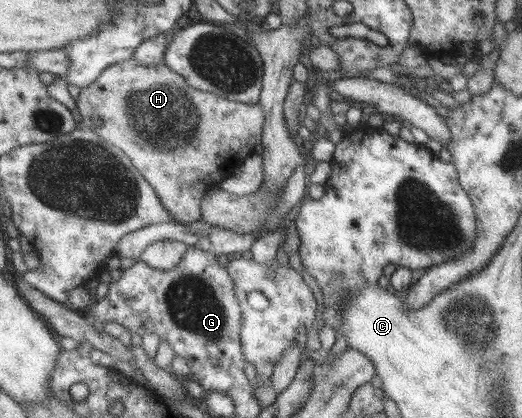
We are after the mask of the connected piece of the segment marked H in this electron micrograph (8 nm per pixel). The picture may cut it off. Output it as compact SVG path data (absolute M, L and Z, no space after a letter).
M132 57L106 67L91 83L87 84L87 87L82 87L76 98L76 109L81 116L79 126L89 128L103 141L107 141L120 149L130 159L132 166L139 172L139 175L151 185L155 195L159 198L161 207L171 215L172 221L183 225L191 224L201 217L200 202L204 192L219 185L225 177L233 175L242 165L242 161L258 150L265 121L259 103L237 103L230 99L223 99L211 93L196 90L194 87L189 87L178 73L171 71L162 61L155 65L139 65Z

